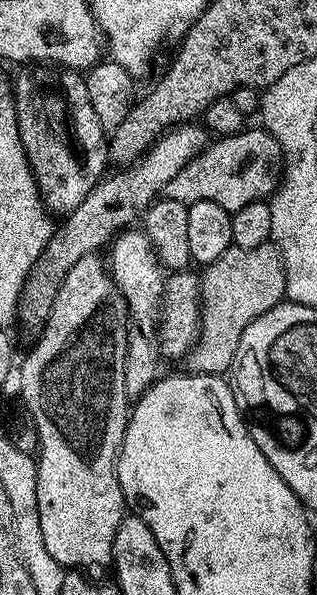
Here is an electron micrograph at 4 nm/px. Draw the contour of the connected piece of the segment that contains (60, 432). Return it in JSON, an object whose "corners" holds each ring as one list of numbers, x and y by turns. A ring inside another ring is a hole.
{"corners":[[88,253,63,279,59,295,51,307,45,328,40,330,37,346,25,362,20,362,21,397,33,416,39,460,38,509,44,546,55,562,69,571,86,571,113,564,113,540,122,519,127,515,125,496,117,478,117,457,127,431,131,400,124,391,124,361,131,324,125,300,110,277,104,260]]}

